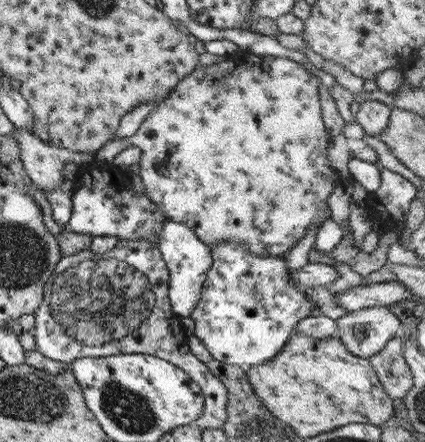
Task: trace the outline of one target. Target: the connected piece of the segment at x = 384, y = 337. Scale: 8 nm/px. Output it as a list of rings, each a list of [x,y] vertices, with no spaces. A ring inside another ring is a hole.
[[[369,306],[369,307],[357,309],[355,311],[350,311],[350,312],[347,312],[346,315],[343,315],[343,317],[339,317],[339,319],[335,320],[334,323],[336,324],[337,331],[339,332],[337,335],[337,339],[345,347],[345,350],[350,355],[353,355],[353,356],[359,357],[359,358],[363,358],[363,359],[367,359],[367,358],[375,355],[375,353],[378,353],[392,338],[395,338],[397,336],[397,334],[399,334],[401,331],[399,319],[397,319],[397,317],[395,317],[395,315],[393,315],[393,313],[389,310],[388,306],[373,306],[373,307]]]

